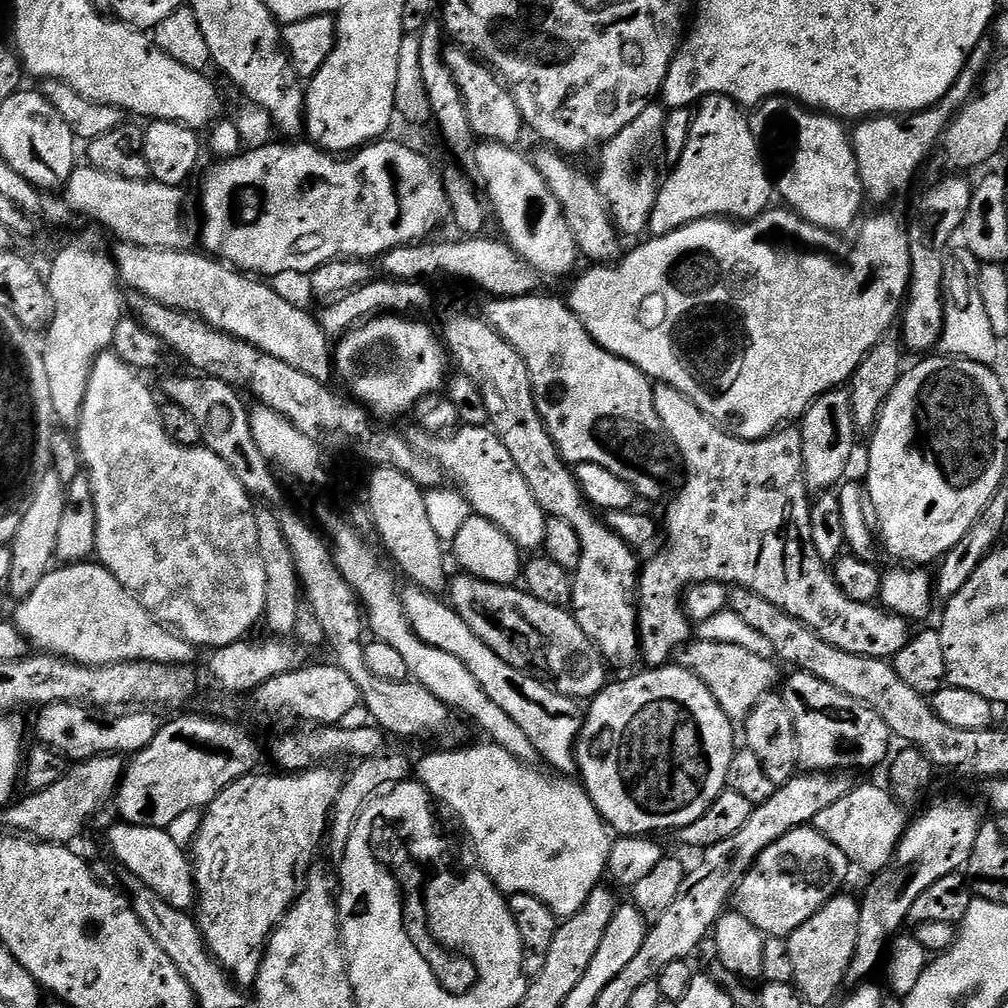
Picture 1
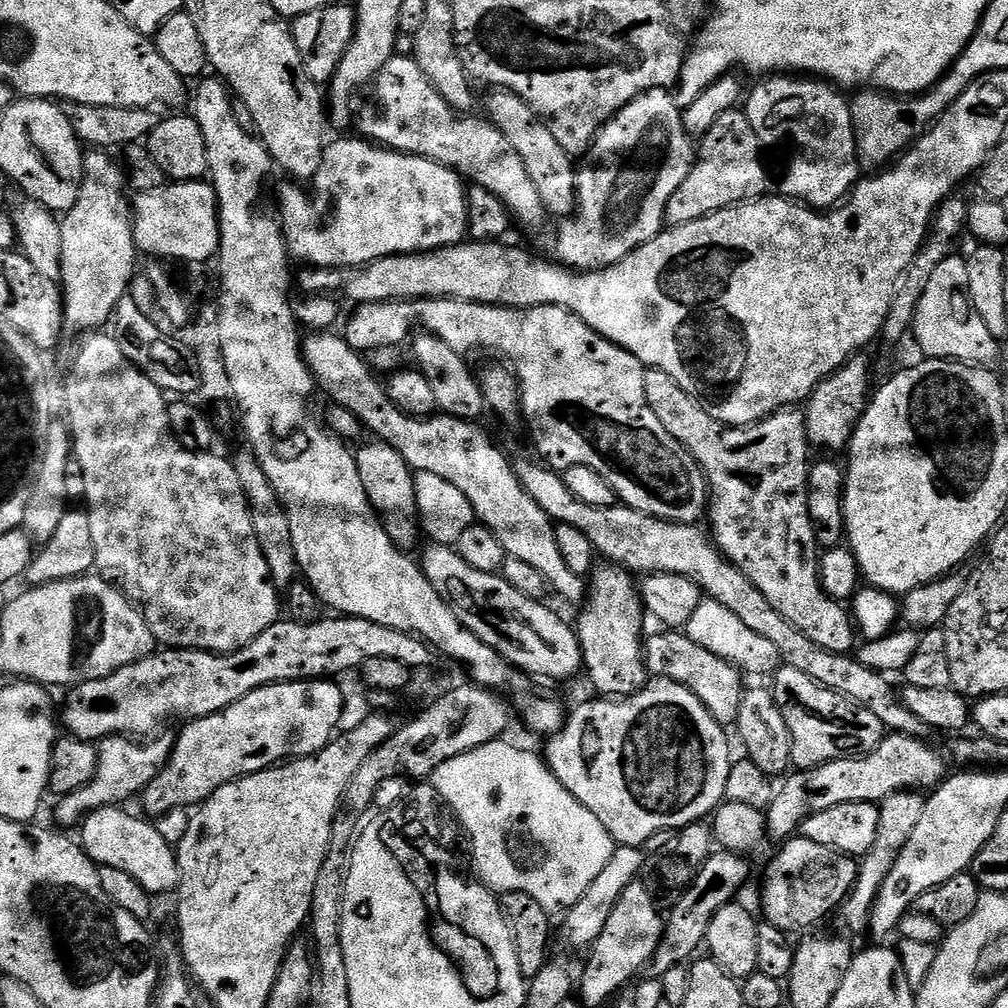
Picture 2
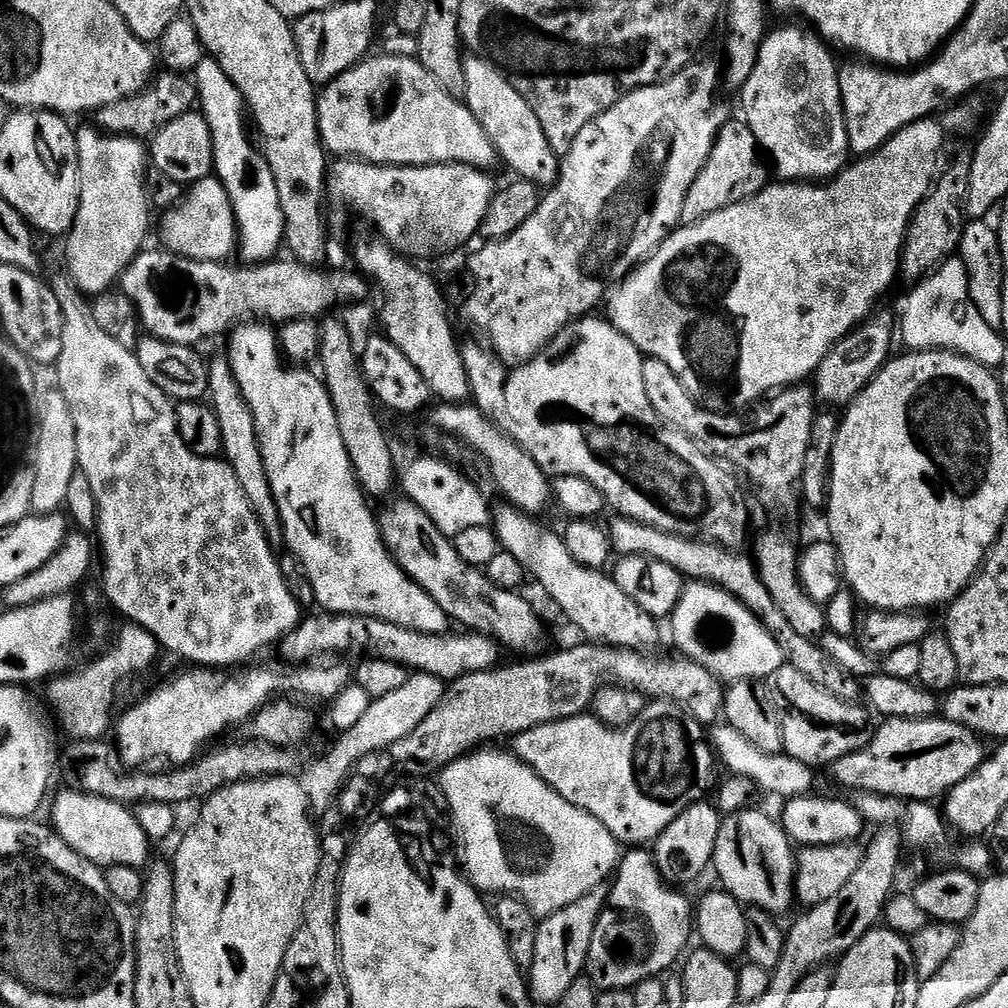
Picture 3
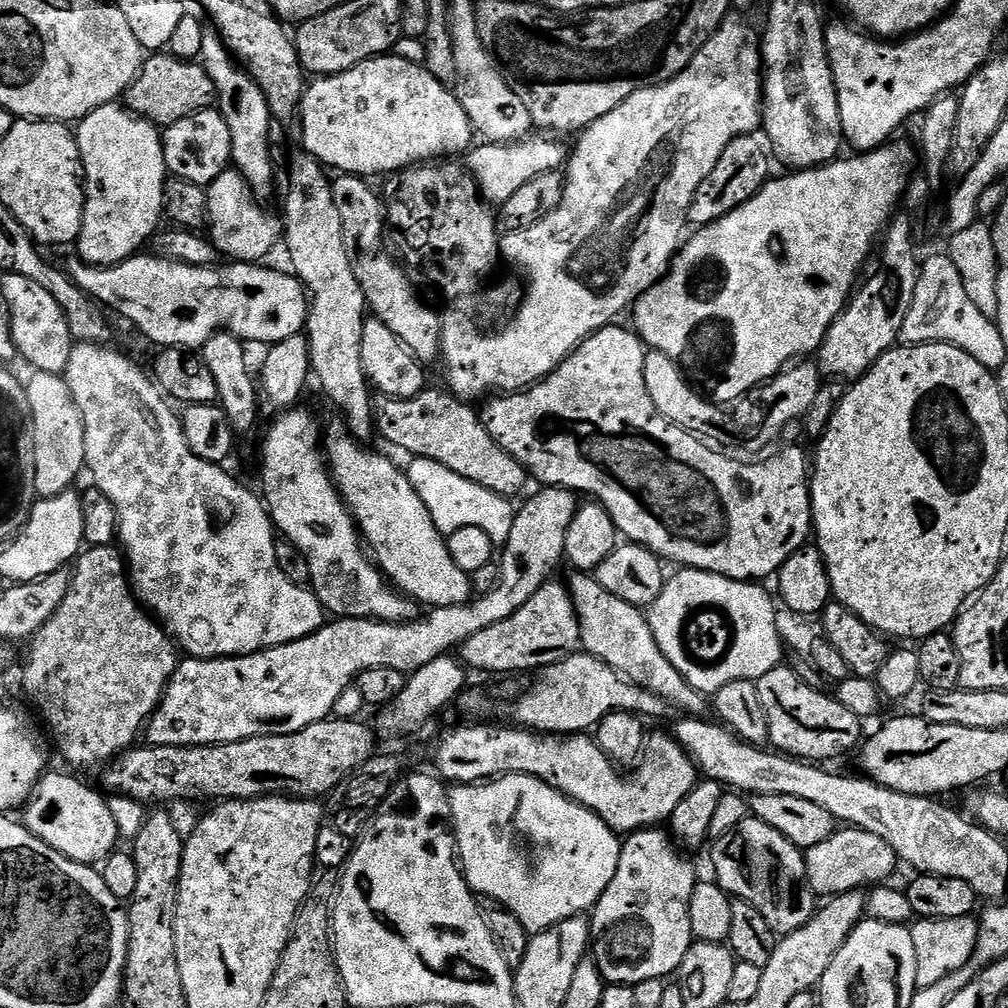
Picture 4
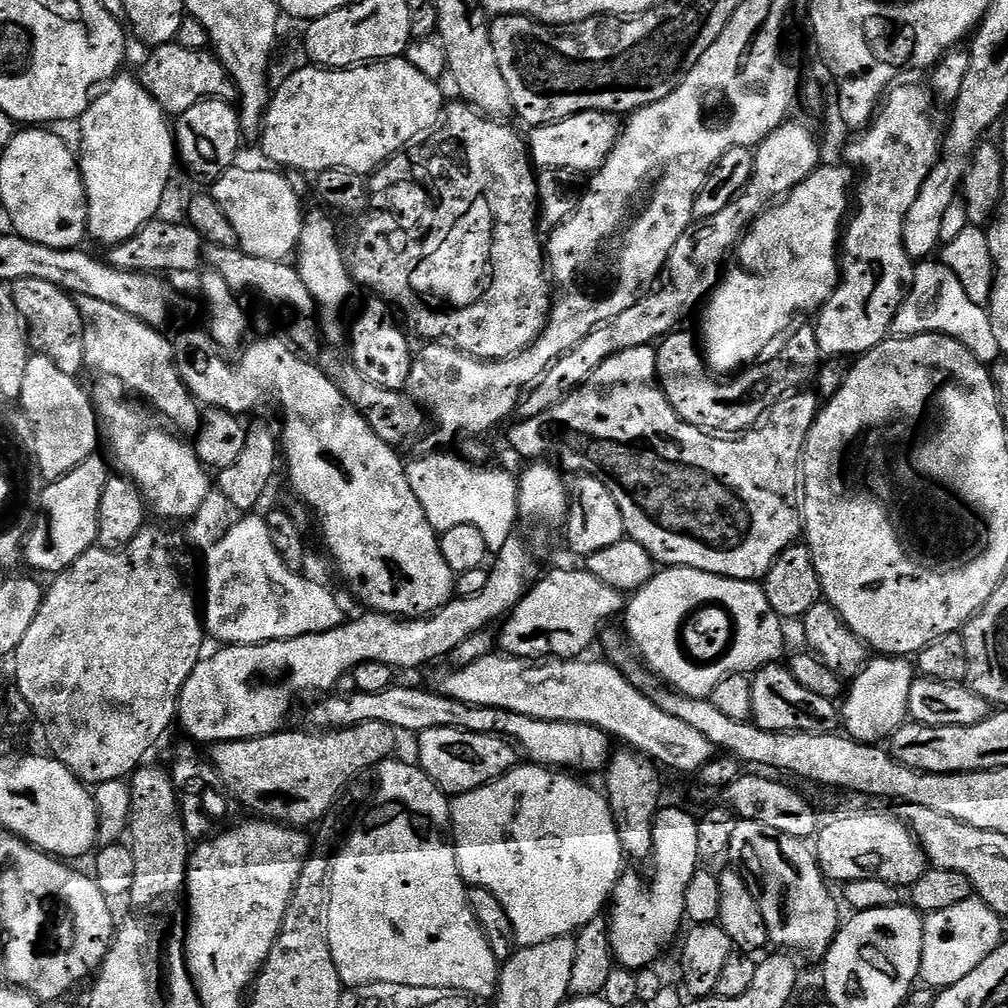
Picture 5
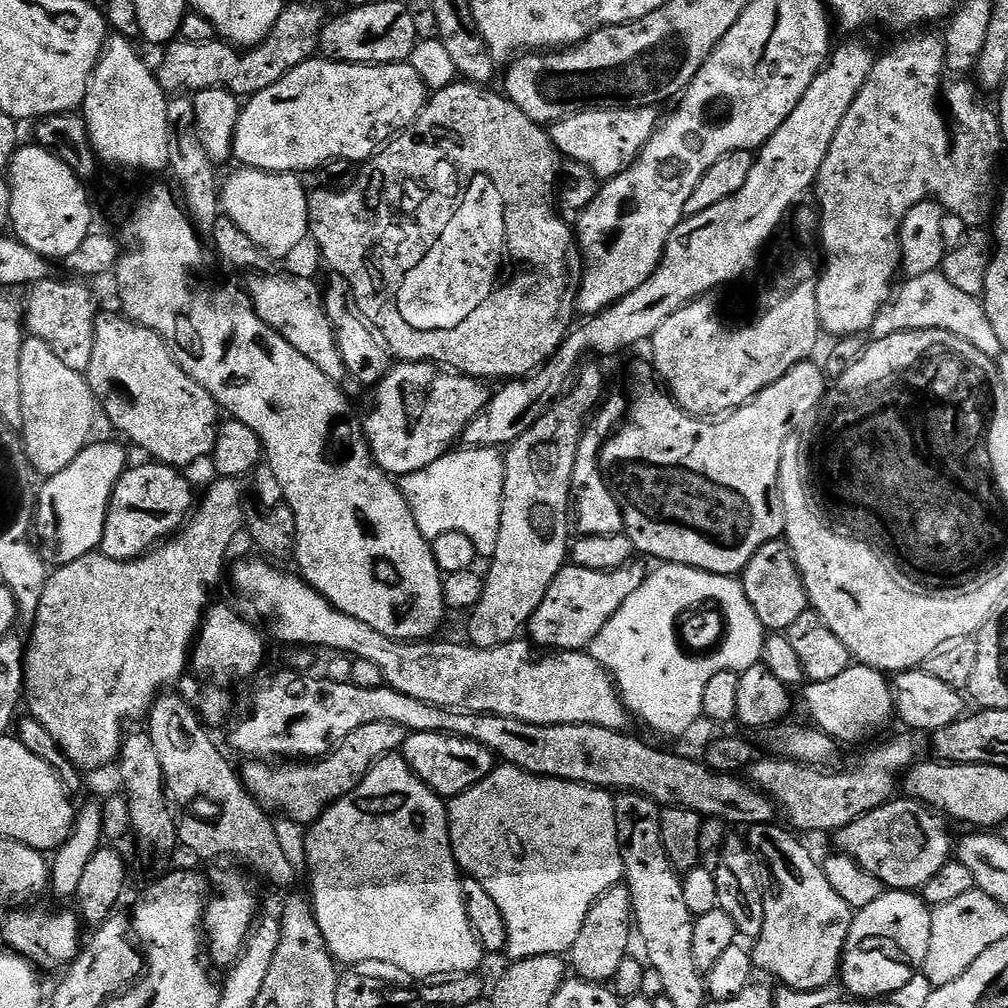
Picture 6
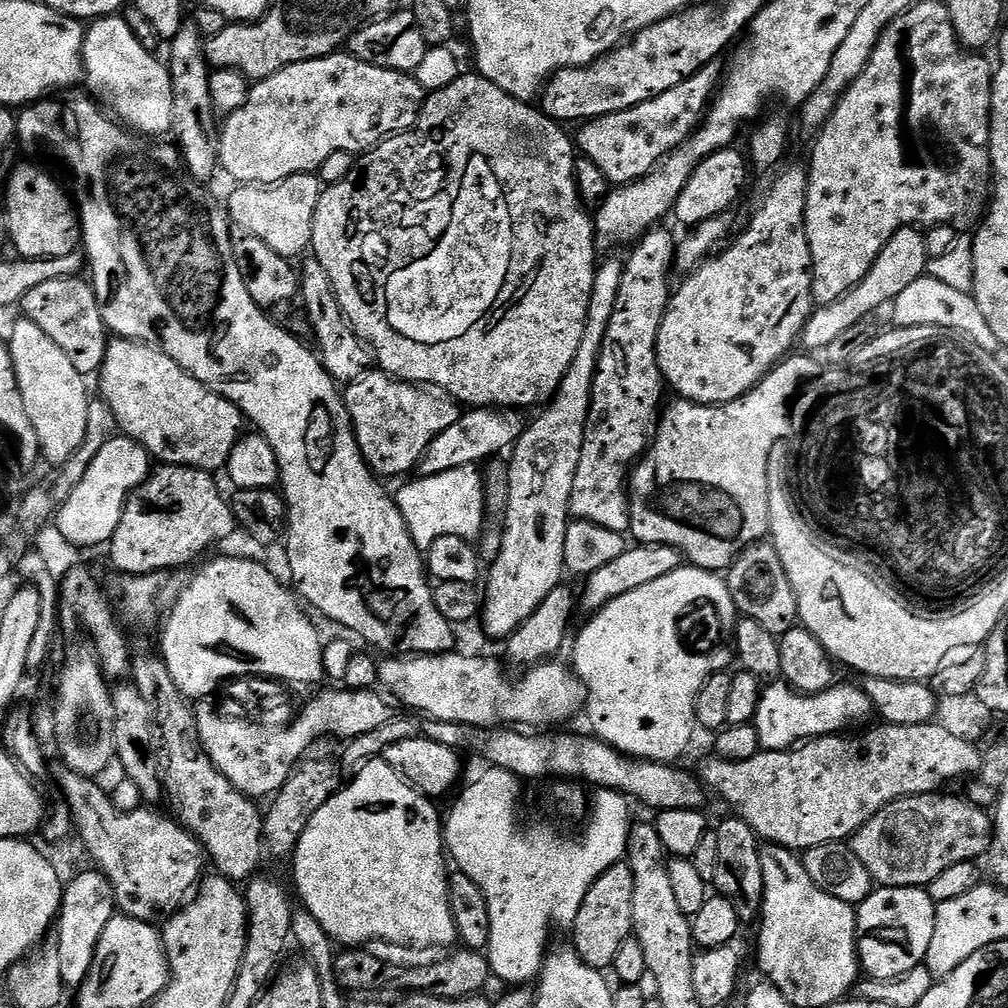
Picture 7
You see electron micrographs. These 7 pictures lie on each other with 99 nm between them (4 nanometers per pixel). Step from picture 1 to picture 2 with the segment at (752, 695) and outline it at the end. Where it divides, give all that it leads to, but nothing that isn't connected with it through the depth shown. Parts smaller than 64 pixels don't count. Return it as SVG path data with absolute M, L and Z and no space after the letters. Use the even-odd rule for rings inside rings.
M660 630L657 636L649 635L643 645L644 663L649 673L662 680L673 680L690 690L706 706L712 717L722 725L735 725L740 703L746 691L745 677L730 662L710 654L704 646L698 646L684 630Z

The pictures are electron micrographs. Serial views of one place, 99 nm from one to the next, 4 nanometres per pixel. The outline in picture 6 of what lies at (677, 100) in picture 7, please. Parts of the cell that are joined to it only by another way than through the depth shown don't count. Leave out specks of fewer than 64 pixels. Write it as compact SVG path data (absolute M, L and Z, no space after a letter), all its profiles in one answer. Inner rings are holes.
M655 107L590 108L587 112L575 112L551 125L552 144L561 157L573 164L590 166L601 182L607 182L625 172L638 158L646 142L650 142L658 127L656 112Z

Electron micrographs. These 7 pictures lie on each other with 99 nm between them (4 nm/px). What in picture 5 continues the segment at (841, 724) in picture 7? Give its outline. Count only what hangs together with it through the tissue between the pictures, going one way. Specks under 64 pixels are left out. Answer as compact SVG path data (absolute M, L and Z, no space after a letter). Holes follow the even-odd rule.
M880 654L869 659L867 669L851 681L848 695L840 706L845 733L861 744L887 741L907 721L910 686L915 679L915 665L907 657Z

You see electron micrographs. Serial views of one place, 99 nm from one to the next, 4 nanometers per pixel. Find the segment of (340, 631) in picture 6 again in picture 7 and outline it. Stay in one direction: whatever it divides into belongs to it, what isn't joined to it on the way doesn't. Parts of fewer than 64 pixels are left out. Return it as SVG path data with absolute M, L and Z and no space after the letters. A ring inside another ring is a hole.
M460 650L441 652L438 656L400 654L395 658L379 661L380 684L392 691L391 699L397 705L405 704L416 712L424 713L427 719L442 722L471 724L484 730L489 726L532 726L528 724L552 724L555 720L568 720L586 704L584 683L576 677L575 671L567 663L545 662L529 667L521 680L508 680L496 660L484 656L463 656Z

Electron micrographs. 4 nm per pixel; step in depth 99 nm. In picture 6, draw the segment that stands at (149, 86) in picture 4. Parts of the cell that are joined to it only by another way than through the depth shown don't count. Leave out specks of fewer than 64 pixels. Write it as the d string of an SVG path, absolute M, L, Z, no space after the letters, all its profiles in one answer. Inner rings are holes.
M288 2L285 3L274 30L270 30L270 34L264 39L263 44L258 44L255 48L247 49L247 51L219 38L201 44L177 39L163 49L164 61L161 62L160 68L158 67L160 85L164 87L165 93L168 94L195 94L211 88L225 88L226 91L233 92L234 95L241 98L253 96L262 90L266 90L266 86L274 86L274 82L278 82L278 78L282 78L290 70L294 70L294 66L313 59L317 55L320 47L320 32L325 23L326 15L324 16L322 5L292 4L292 2Z

